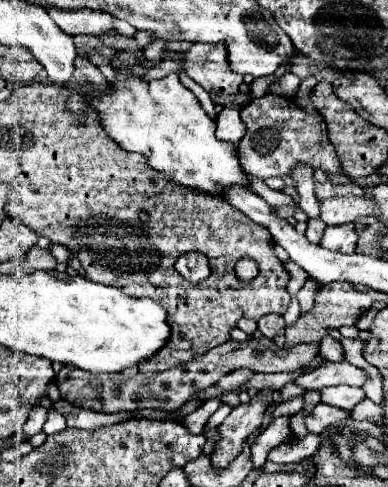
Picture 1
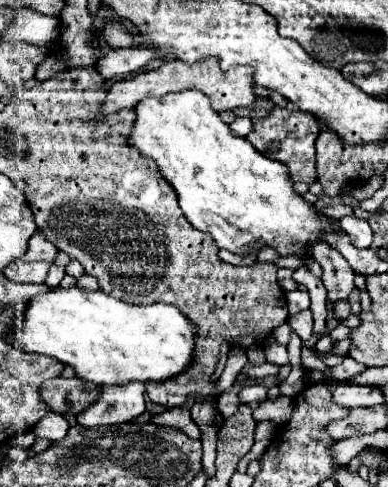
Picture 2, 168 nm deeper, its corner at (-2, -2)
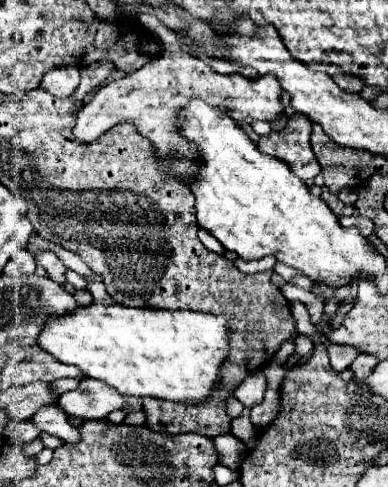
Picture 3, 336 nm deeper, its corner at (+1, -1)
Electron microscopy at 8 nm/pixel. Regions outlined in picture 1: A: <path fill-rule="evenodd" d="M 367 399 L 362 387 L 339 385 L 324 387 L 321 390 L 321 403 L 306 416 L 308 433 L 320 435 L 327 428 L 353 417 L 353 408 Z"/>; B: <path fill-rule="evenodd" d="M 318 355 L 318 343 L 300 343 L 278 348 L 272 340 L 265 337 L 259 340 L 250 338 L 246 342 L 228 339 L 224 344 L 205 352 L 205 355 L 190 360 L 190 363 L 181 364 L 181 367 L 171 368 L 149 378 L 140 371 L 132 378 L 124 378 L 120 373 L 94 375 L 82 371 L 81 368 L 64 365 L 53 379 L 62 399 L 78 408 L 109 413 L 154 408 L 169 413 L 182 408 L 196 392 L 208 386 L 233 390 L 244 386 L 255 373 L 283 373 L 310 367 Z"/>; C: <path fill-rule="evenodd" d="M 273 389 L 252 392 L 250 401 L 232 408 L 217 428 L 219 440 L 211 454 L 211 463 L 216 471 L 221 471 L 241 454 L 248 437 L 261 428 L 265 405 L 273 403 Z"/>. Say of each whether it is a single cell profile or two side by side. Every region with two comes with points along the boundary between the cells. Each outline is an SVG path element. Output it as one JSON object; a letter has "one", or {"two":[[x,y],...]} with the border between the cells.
{"A":{"two":[[321,403],[335,405],[352,411]]},"B":{"two":[[254,373],[248,367],[241,367],[223,375],[213,384]]},"C":"one"}

